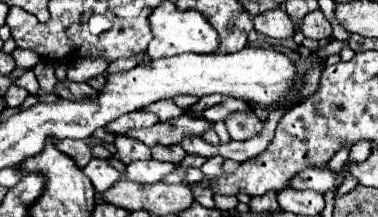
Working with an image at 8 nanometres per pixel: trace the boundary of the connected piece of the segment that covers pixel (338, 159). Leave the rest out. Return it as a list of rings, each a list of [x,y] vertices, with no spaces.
[[[344,147],[341,148],[332,158],[332,160],[330,160],[330,162],[328,163],[329,167],[336,172],[337,174],[340,173],[343,165],[346,163],[346,161],[348,160],[348,156],[350,153],[350,148],[348,147]]]

